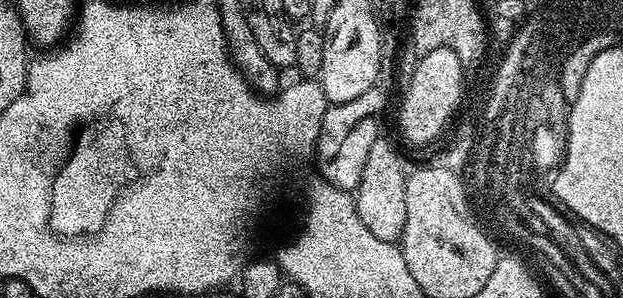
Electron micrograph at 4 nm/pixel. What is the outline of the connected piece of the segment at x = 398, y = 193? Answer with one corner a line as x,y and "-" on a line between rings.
377,139
371,146
371,154
367,154
367,166
363,166
363,178
355,190
355,203
363,226
367,226
375,238
397,242
404,234
407,222
406,161
401,160
396,146
385,139

